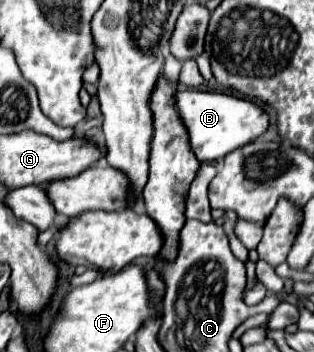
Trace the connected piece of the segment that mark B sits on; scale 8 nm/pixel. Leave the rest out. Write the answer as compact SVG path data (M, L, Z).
M185 89L185 91L177 91L173 99L179 119L187 129L191 151L199 161L221 159L233 149L247 145L249 141L255 141L267 129L267 115L259 105L229 93Z

